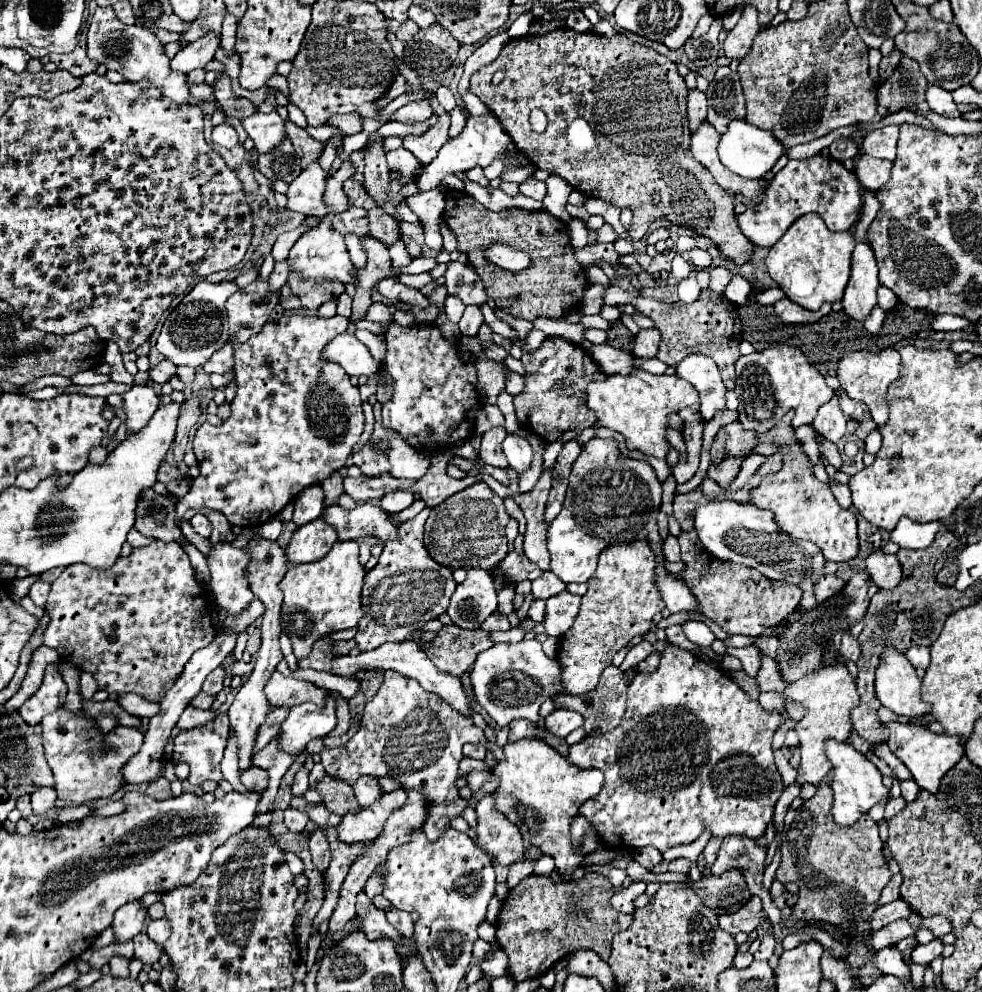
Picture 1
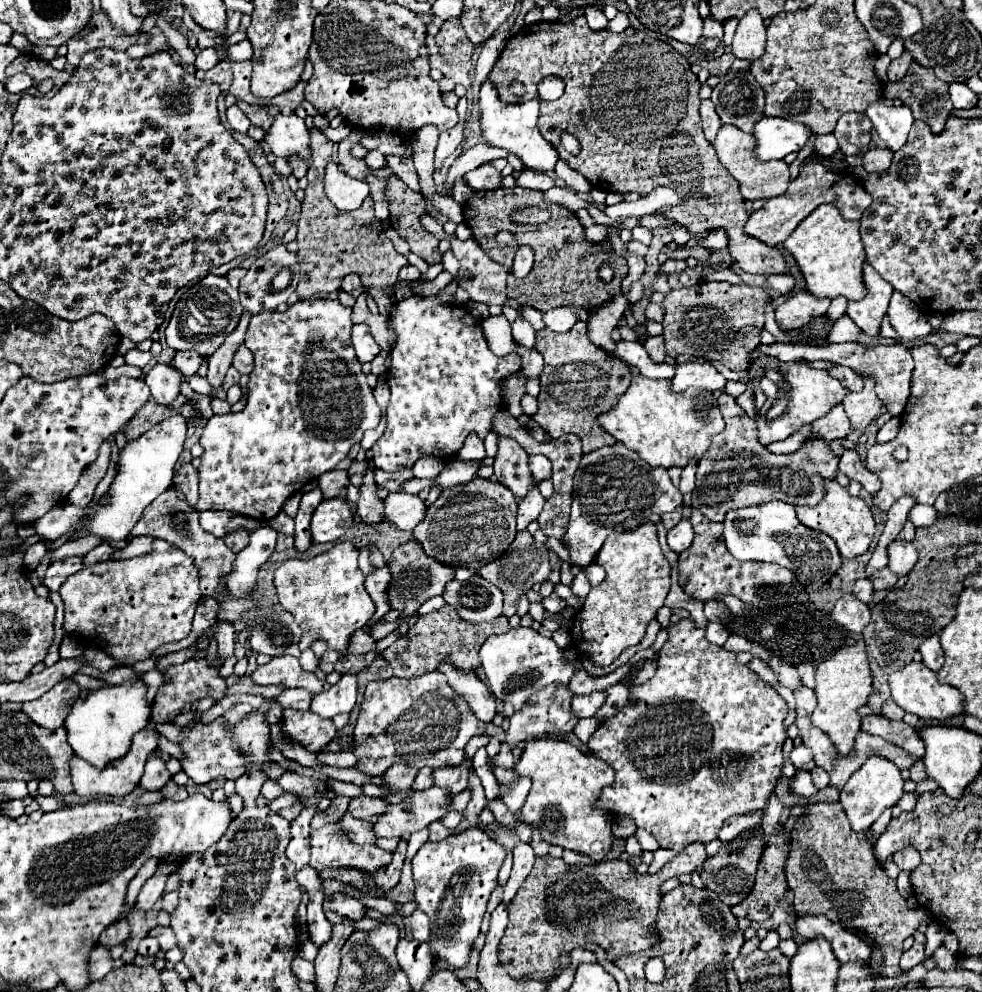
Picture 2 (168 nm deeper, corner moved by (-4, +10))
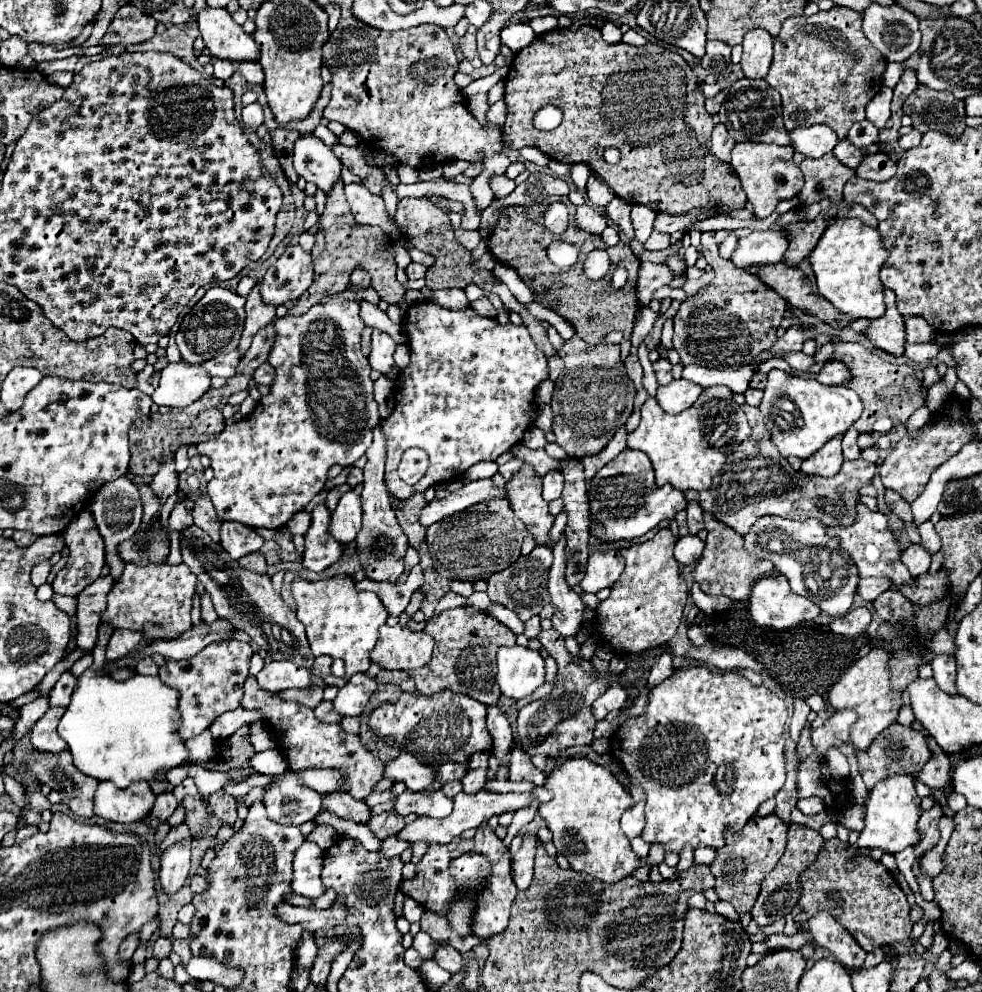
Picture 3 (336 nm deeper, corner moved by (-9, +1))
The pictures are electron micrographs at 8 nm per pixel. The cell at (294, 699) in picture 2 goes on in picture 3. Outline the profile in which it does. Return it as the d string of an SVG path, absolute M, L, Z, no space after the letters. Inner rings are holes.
M321 701L321 705L315 709L315 713L325 723L339 723L339 721L343 721L343 715L333 709L333 701Z

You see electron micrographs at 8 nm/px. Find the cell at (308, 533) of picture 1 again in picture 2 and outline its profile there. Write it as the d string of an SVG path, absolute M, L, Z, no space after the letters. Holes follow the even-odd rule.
M322 500L310 522L312 542L336 542L352 524L352 508L346 504L346 500Z

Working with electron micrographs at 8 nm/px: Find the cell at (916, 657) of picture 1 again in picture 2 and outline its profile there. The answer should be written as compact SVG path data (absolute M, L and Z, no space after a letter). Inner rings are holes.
M930 636L928 640L924 640L920 644L920 654L922 654L922 662L934 672L944 664L944 652L938 636Z

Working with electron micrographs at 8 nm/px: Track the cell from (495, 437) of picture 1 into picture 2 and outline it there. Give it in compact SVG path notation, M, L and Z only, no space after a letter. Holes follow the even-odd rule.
M510 436L498 438L498 452L494 456L494 478L510 488L516 498L524 498L530 488L530 470L526 450Z

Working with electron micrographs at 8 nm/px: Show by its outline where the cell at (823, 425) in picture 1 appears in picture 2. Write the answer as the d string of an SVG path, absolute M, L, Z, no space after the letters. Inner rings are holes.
M834 404L830 412L818 420L812 422L812 430L816 438L824 438L826 442L832 442L836 438L844 438L850 432L850 420L842 408L842 404Z

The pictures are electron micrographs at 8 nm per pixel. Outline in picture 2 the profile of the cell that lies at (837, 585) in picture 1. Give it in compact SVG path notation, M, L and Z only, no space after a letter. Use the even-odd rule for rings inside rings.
M854 580L852 582L852 594L862 600L862 602L872 602L872 596L874 596L874 588L872 588L872 582L870 580Z

